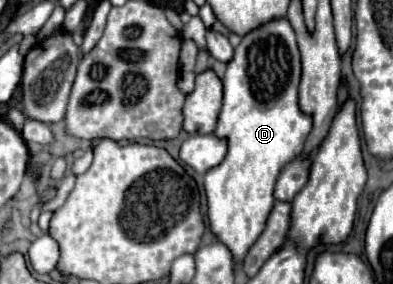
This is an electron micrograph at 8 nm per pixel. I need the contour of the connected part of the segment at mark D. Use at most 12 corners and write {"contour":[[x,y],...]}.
{"contour":[[287,19],[241,37],[205,173],[209,229],[237,267],[301,157],[311,117]]}

